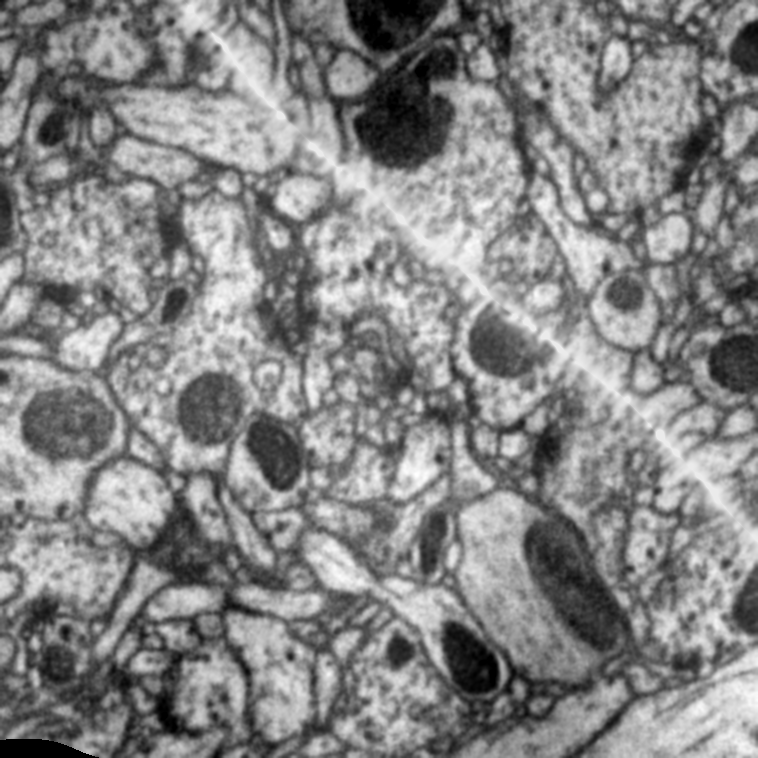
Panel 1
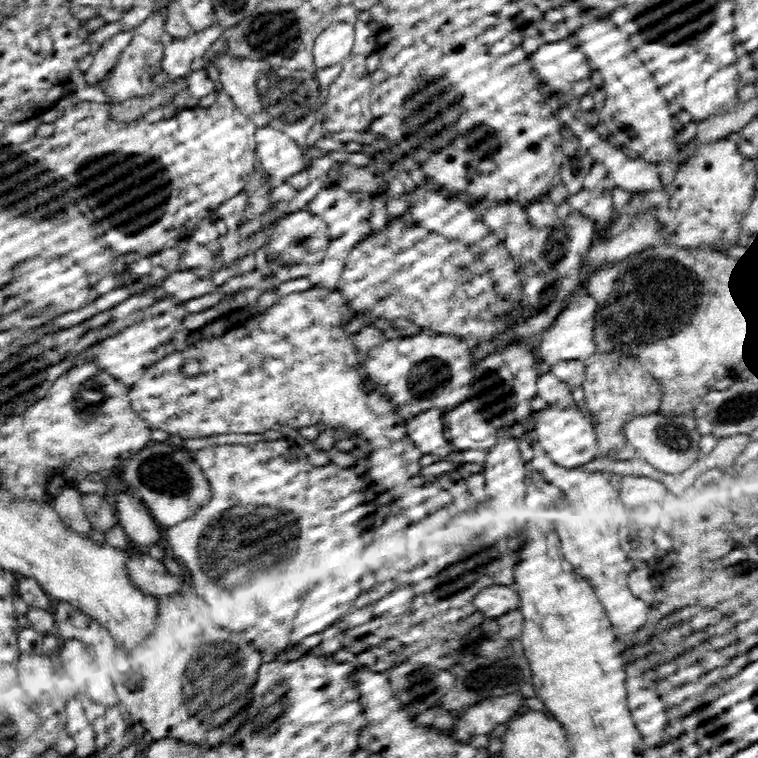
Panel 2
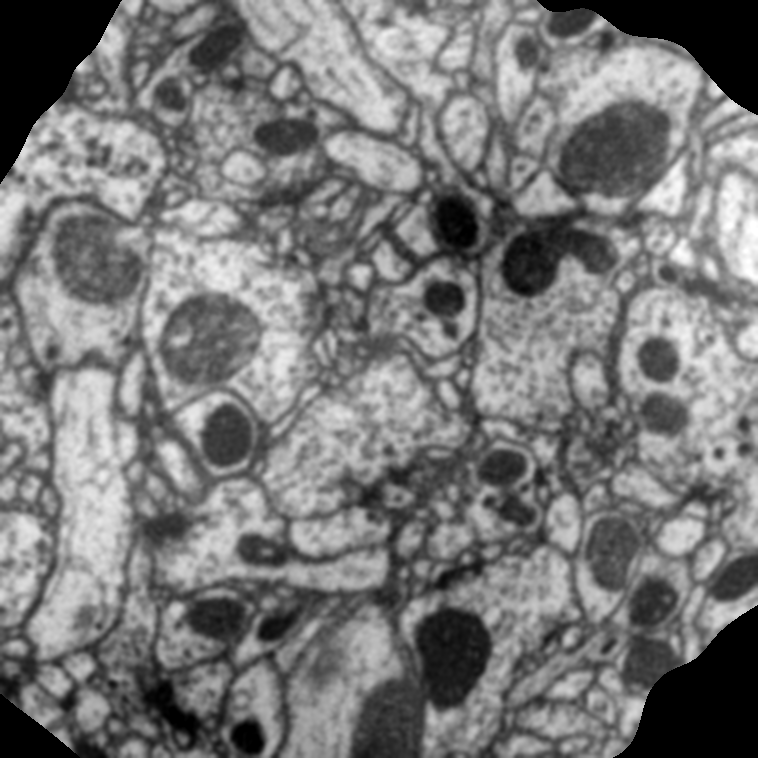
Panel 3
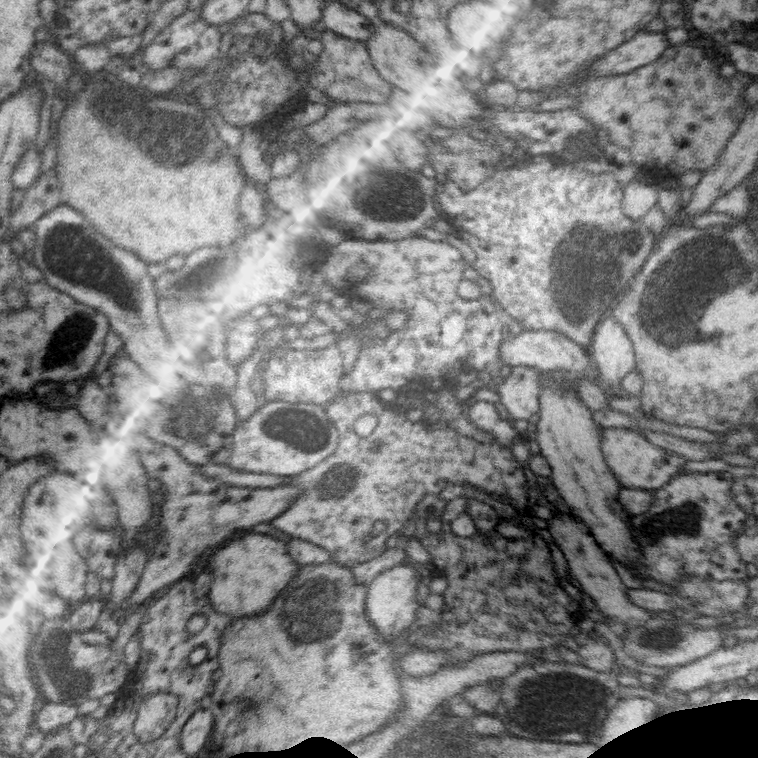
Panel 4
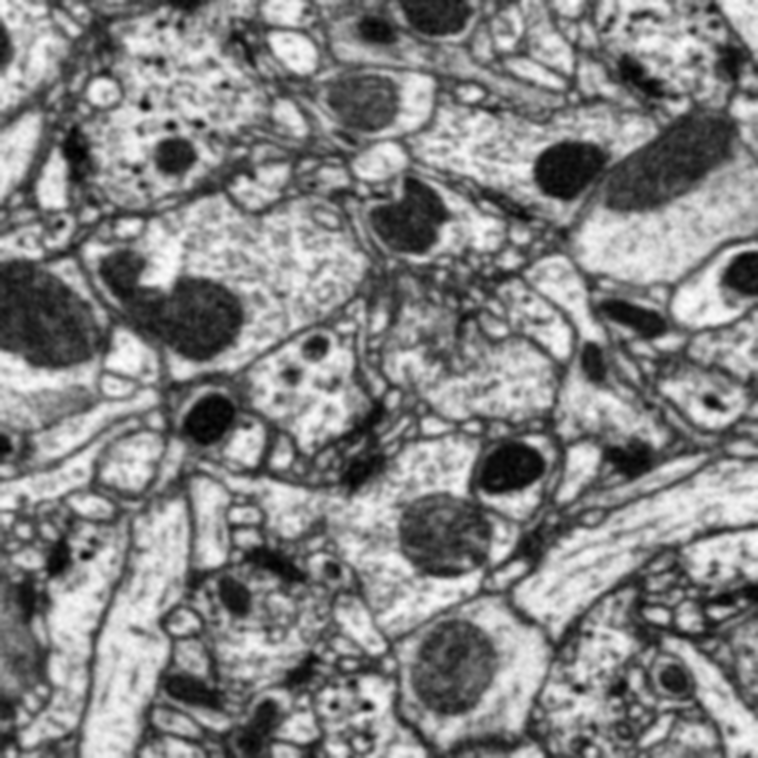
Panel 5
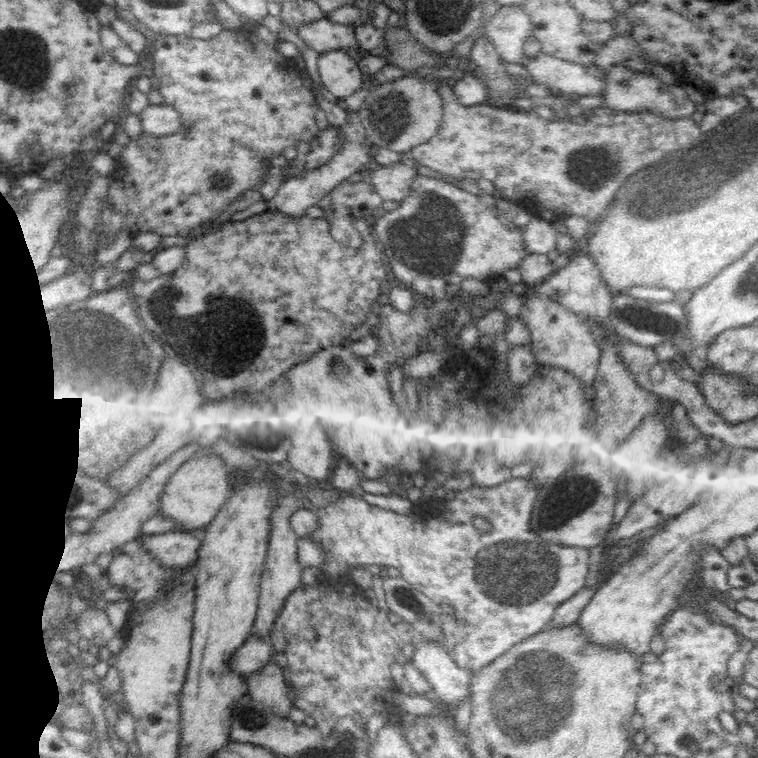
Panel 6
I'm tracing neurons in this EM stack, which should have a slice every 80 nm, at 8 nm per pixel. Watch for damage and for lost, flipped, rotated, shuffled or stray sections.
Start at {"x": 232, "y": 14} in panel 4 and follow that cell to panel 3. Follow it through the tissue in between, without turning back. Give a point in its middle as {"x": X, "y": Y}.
{"x": 569, "y": 686}

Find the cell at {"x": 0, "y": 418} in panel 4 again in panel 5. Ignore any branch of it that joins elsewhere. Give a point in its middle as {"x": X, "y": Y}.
{"x": 588, "y": 562}

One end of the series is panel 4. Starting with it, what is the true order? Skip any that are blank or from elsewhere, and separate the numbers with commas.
4, 1, 6, 5, 3, 2

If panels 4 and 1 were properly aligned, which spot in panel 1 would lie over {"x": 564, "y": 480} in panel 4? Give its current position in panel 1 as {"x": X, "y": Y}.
{"x": 219, "y": 154}

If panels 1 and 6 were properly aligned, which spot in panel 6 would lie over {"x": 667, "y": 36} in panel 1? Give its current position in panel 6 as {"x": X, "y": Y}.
{"x": 151, "y": 69}

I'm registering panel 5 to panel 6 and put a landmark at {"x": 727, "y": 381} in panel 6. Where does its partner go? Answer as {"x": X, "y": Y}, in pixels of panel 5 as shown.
{"x": 702, "y": 390}

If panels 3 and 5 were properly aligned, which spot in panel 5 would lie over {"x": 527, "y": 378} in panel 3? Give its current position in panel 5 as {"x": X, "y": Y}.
{"x": 304, "y": 251}

